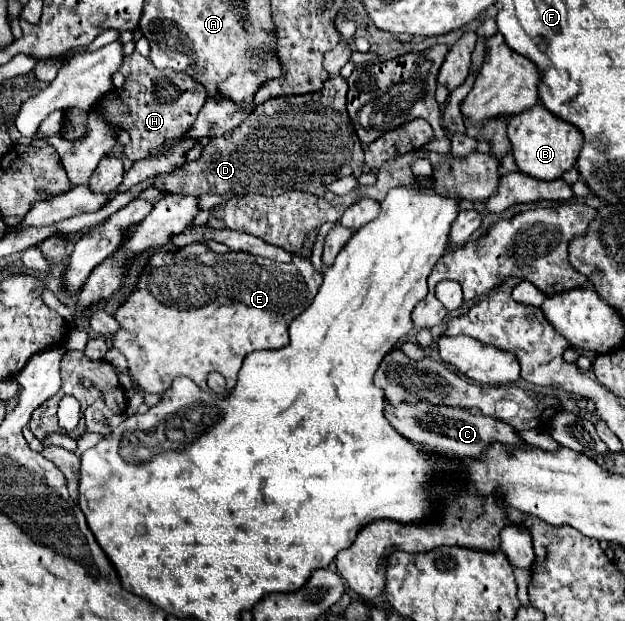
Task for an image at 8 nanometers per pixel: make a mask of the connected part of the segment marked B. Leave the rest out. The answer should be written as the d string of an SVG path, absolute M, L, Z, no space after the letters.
M540 103L532 111L512 115L508 119L508 139L512 143L512 155L518 171L540 181L554 181L576 165L576 153L580 153L580 133L570 123L556 119Z

